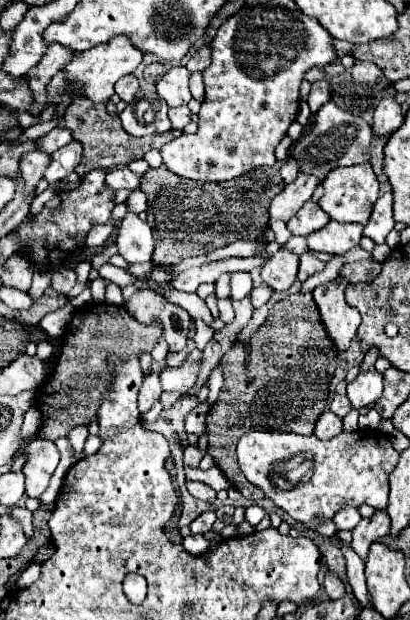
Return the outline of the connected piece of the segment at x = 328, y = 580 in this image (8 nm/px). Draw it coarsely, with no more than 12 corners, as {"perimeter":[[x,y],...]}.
{"perimeter":[[326,572],[324,590],[330,598],[346,592],[344,582],[334,572]]}

